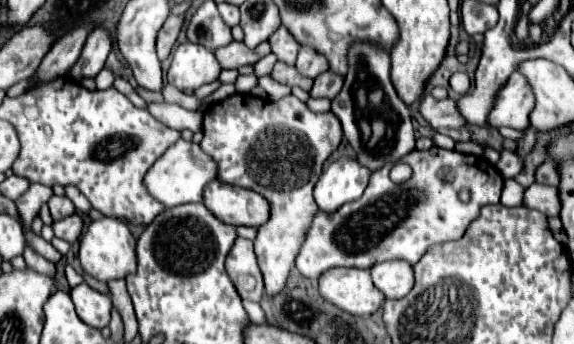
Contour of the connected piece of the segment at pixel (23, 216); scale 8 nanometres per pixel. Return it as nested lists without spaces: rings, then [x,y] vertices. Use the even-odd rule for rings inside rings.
[[[30,183],[28,191],[16,199],[16,209],[24,231],[32,231],[32,221],[38,217],[40,207],[52,197],[52,189],[42,183]]]

